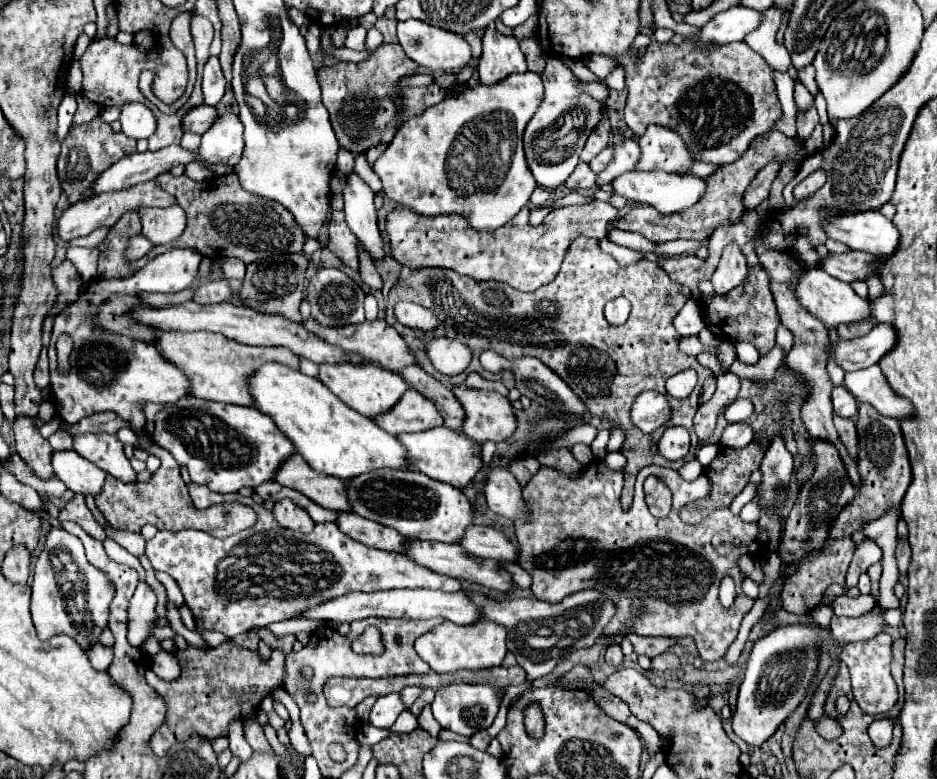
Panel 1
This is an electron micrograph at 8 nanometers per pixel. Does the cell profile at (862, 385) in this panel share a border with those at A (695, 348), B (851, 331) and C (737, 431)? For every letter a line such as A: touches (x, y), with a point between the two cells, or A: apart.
A: apart
B: apart
C: apart

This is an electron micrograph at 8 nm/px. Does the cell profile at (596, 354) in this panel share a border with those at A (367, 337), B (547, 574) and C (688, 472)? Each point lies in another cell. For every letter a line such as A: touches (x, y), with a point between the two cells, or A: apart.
A: touches (404, 340)
B: touches (621, 492)
C: touches (686, 462)

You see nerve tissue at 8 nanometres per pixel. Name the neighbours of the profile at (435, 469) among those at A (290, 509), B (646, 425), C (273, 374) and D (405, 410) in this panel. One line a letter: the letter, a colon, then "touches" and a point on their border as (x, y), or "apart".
A: apart
B: apart
C: touches (406, 452)
D: touches (420, 431)

